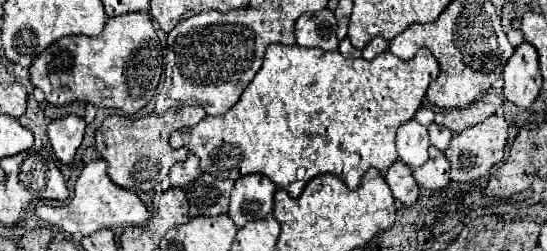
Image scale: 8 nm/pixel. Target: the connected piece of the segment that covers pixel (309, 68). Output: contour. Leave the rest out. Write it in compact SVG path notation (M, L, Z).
M271 45L265 51L263 67L259 69L259 73L255 75L251 85L243 91L241 99L221 117L205 117L201 123L197 123L197 127L175 131L171 135L171 147L175 147L175 149L187 147L191 153L195 153L199 157L201 171L205 171L205 173L209 173L209 175L213 175L217 179L239 179L239 177L251 175L251 173L267 175L279 189L285 189L293 199L297 199L301 195L301 191L307 185L307 181L311 181L315 175L321 175L321 173L333 173L333 175L341 177L349 189L355 189L359 185L359 181L361 181L361 175L369 167L375 167L379 171L387 171L395 161L399 161L399 153L395 149L395 131L403 123L407 123L407 121L411 121L415 117L415 111L423 103L427 87L431 85L431 81L437 79L437 75L439 75L439 65L437 65L435 57L429 53L429 49L419 49L419 53L415 55L413 61L401 61L391 51L381 53L381 55L377 55L371 61L365 61L365 59L345 59L339 51L325 51L323 53L321 49L307 49L307 47L299 47L299 45Z

